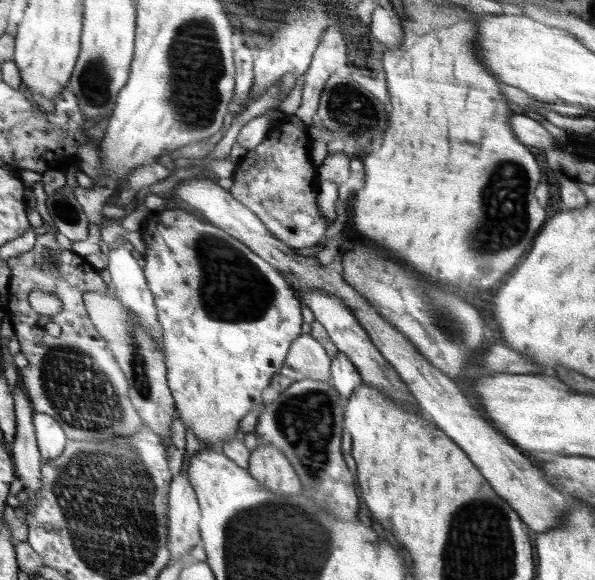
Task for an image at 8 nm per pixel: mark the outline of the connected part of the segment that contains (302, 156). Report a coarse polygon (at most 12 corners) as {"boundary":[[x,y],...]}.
{"boundary":[[269,126],[229,193],[291,248],[327,233],[312,137]]}

